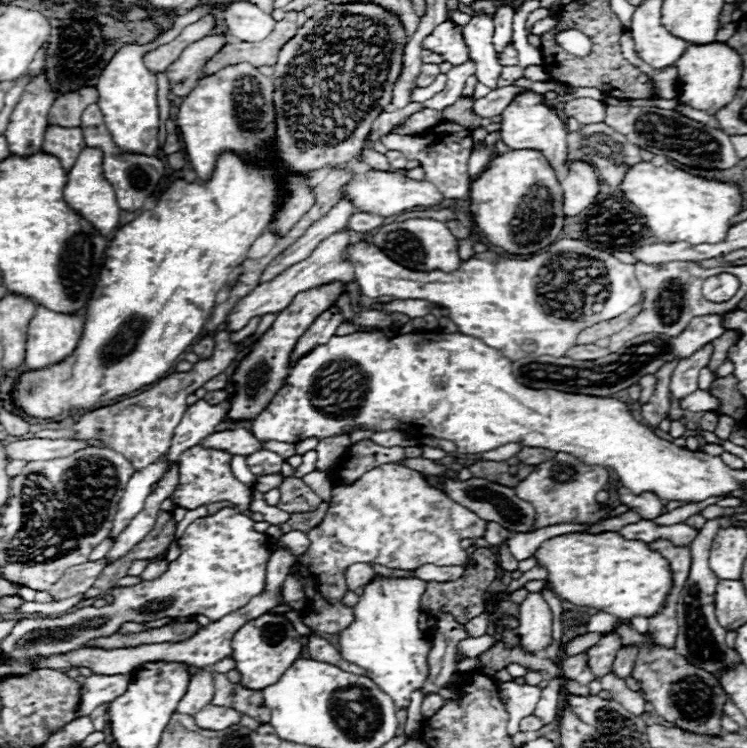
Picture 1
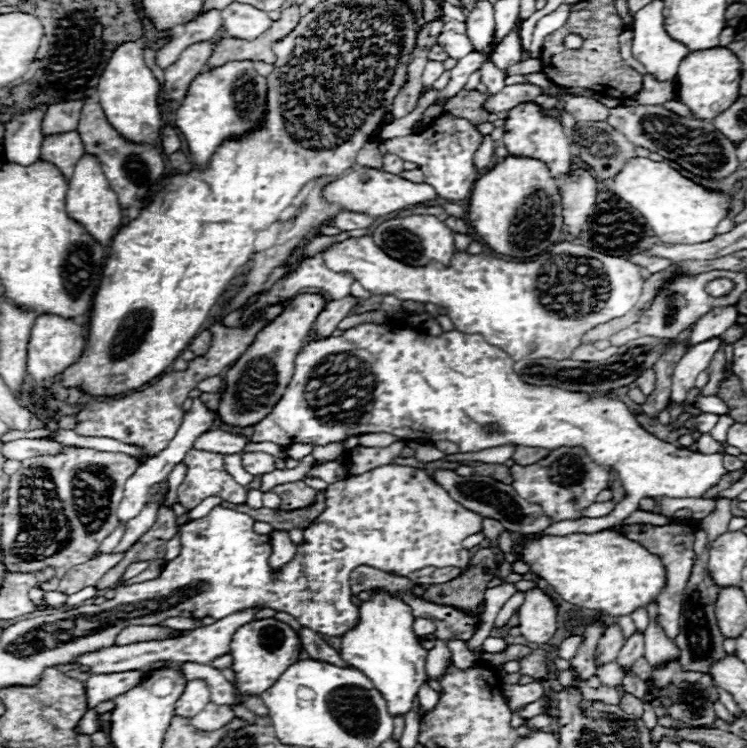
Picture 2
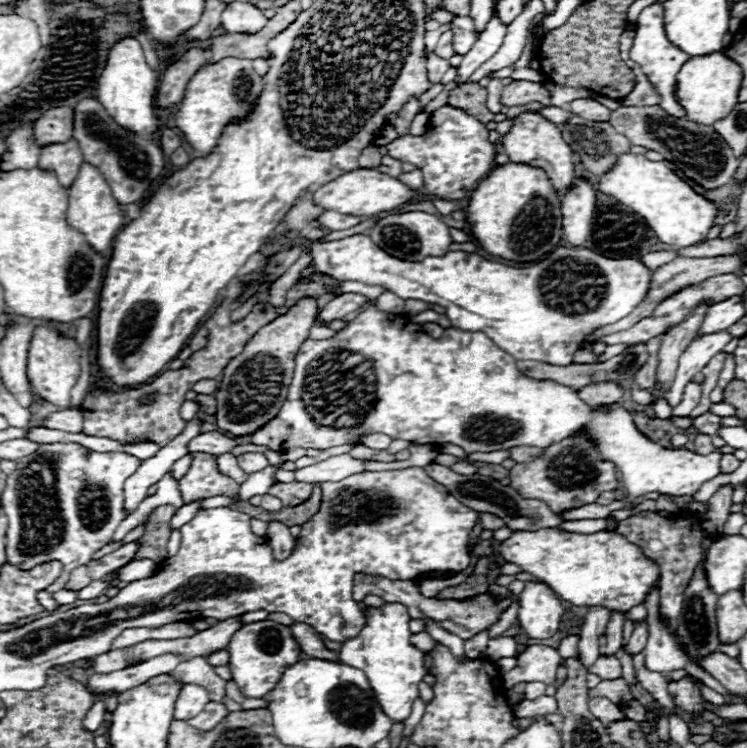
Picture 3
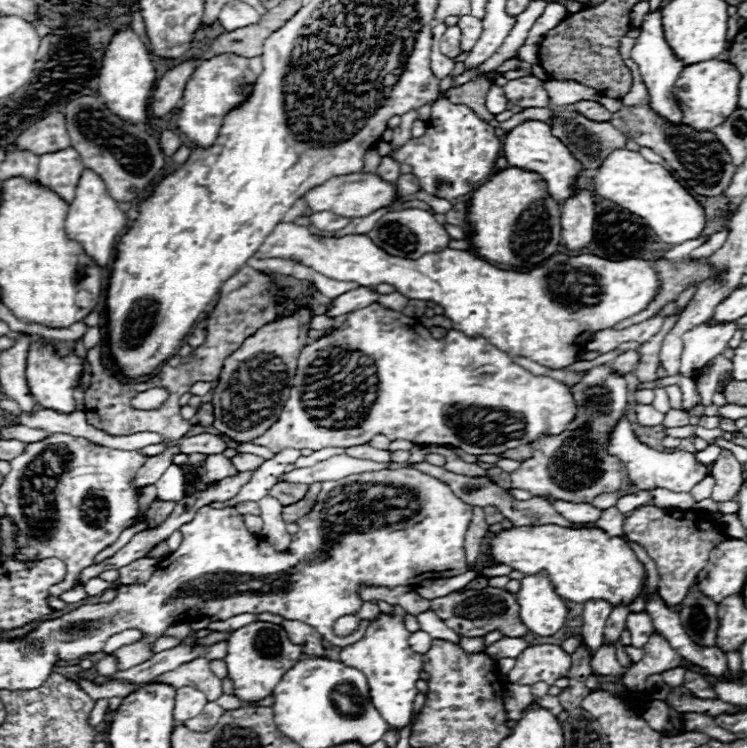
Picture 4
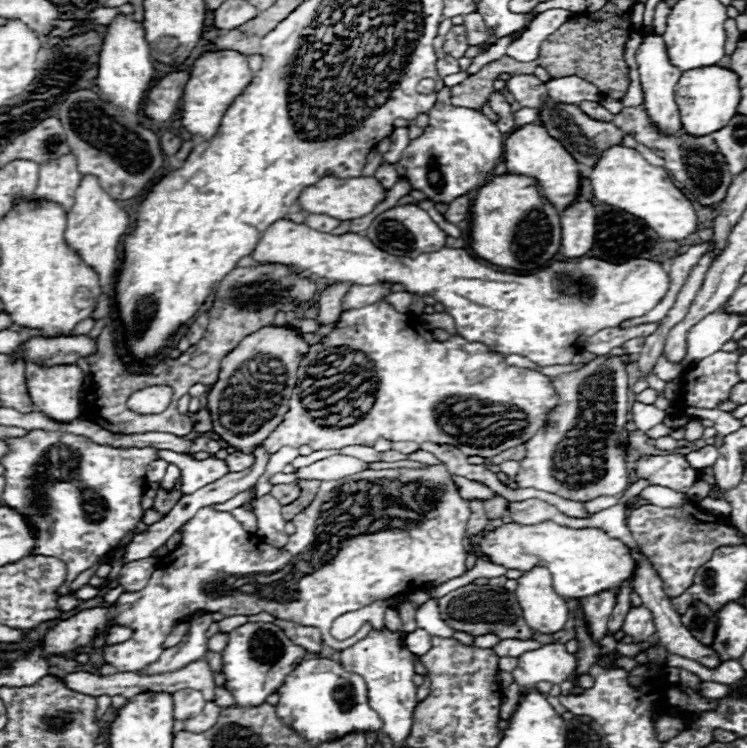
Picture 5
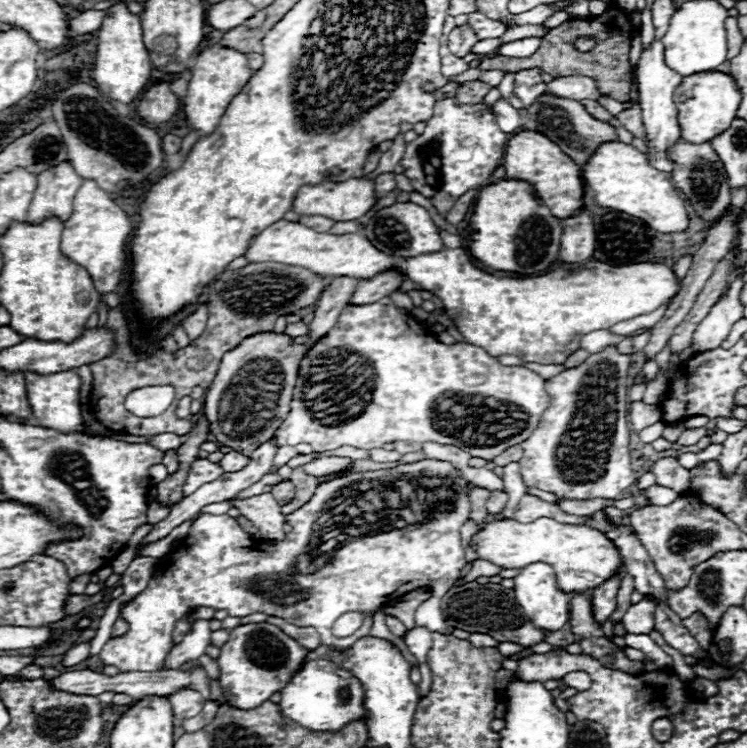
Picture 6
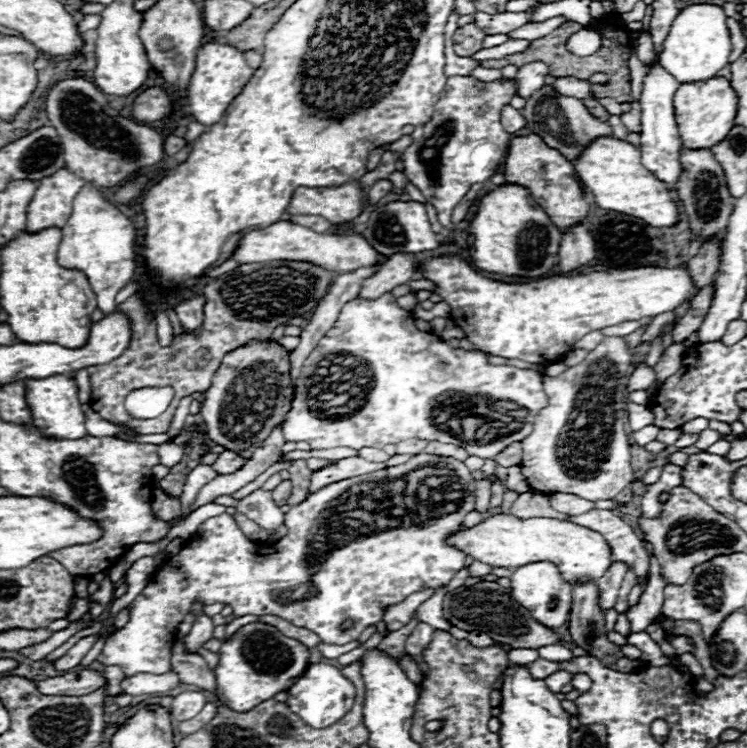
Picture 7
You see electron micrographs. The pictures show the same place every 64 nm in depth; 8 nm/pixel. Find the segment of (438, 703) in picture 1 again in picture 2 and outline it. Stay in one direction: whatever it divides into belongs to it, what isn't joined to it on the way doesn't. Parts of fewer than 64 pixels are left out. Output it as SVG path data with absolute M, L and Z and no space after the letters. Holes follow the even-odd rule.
M422 684L420 692L418 692L418 698L420 698L420 704L422 704L424 712L432 710L438 704L438 692L434 692L432 688L428 688L428 684Z

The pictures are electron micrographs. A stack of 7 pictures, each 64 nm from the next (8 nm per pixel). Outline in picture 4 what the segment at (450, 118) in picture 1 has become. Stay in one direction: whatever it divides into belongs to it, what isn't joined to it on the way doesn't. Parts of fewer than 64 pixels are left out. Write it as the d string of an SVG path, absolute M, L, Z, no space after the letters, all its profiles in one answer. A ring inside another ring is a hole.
M474 76L470 82L466 82L458 88L450 88L446 94L452 104L468 106L470 110L474 110L474 114L478 118L482 118L484 122L490 122L494 118L494 114L490 114L484 106L484 98L486 98L488 90L490 90L490 82L486 80L486 76Z

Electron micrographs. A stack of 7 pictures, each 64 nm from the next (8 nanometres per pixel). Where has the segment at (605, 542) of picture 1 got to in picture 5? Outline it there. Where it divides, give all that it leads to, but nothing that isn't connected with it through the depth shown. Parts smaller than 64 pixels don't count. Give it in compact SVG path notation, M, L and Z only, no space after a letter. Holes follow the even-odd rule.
M552 520L522 526L522 524L504 524L492 532L486 532L478 538L478 548L494 564L504 568L516 568L522 572L532 570L534 566L546 566L552 572L554 588L560 596L582 600L604 590L620 592L626 580L634 578L636 562L630 554L630 548L610 538L604 530L598 528L566 528L558 526Z

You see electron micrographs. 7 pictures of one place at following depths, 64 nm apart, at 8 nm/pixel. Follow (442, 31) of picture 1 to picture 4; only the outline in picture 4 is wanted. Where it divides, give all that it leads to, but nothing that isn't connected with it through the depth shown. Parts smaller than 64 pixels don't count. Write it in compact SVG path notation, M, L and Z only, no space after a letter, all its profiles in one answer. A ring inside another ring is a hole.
M468 14L468 16L462 16L456 26L462 30L462 38L460 38L462 52L468 52L478 42L478 36L482 32L482 20Z

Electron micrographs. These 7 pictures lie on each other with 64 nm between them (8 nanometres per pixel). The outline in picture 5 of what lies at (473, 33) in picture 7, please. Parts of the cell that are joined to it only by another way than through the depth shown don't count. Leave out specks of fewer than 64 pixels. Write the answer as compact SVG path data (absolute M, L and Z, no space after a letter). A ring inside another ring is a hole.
M452 26L450 32L446 34L446 42L444 42L442 50L446 50L446 54L450 54L454 58L462 58L464 52L468 50L466 28L464 26Z

